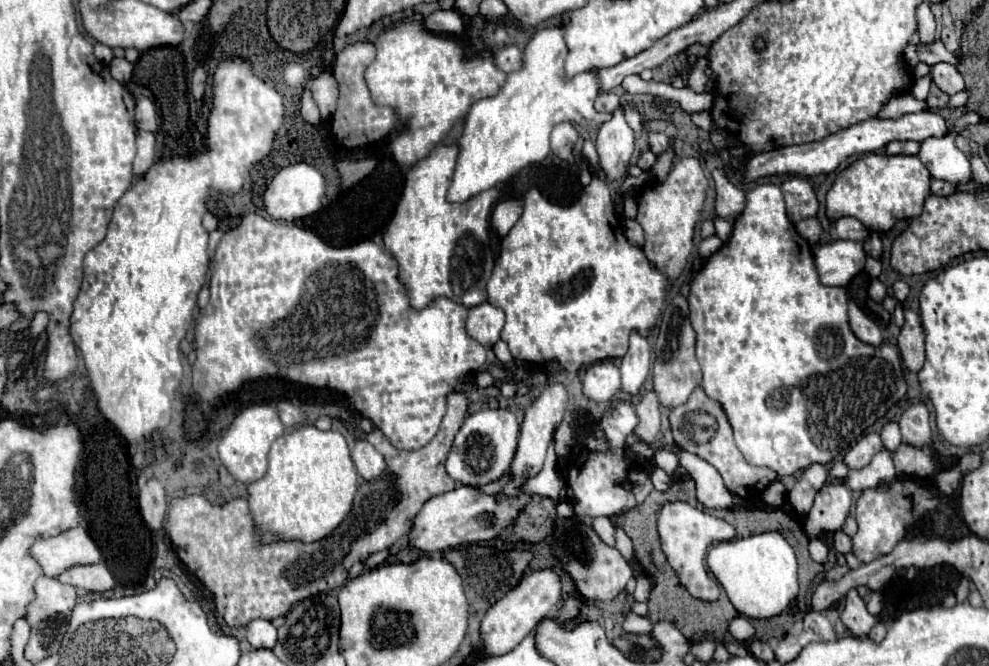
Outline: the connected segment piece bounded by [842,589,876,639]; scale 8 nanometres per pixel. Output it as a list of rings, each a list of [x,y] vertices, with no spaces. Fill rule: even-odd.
[[[850,589],[846,595],[846,607],[842,611],[842,623],[852,631],[854,637],[866,637],[868,631],[876,625],[876,617],[866,611],[864,599],[858,597],[856,589]]]

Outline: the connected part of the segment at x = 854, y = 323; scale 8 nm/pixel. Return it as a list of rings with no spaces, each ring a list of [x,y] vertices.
[[[854,301],[848,303],[848,315],[850,315],[850,327],[860,341],[864,341],[868,345],[880,345],[882,343],[880,327],[872,319],[868,319]]]

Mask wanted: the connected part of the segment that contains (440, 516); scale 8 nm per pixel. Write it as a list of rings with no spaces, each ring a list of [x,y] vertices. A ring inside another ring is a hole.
[[[456,487],[452,493],[432,497],[424,503],[424,507],[414,517],[408,543],[410,547],[420,549],[424,553],[436,553],[458,547],[462,543],[488,541],[498,537],[502,529],[516,519],[520,509],[520,499],[508,499],[504,495],[482,495],[476,487]]]

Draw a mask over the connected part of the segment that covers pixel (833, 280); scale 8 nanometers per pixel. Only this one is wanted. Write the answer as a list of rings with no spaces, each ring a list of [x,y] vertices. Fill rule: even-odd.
[[[832,241],[826,245],[816,245],[812,251],[820,281],[824,281],[824,285],[846,287],[864,269],[866,253],[862,243]]]

